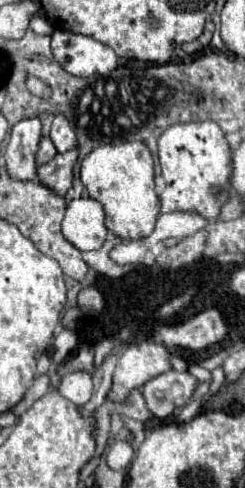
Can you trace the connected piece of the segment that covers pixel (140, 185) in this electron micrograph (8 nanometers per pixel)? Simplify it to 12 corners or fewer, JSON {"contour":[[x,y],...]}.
{"contour":[[143,142],[105,144],[81,182],[123,240],[153,232],[161,202]]}

